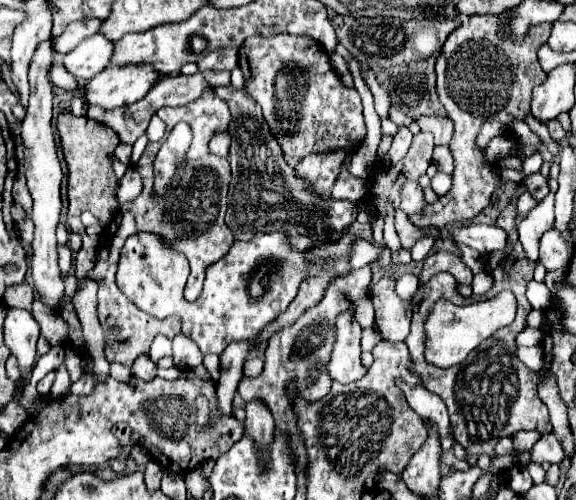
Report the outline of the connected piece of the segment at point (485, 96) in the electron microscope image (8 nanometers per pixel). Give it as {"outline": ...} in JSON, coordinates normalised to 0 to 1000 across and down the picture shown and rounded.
{"outline":[[[816,32],[806,48],[799,48],[788,64],[781,64],[781,72],[774,76],[764,112],[757,116],[757,148],[760,148],[760,192],[767,212],[774,216],[778,232],[785,236],[792,260],[781,284],[781,300],[788,312],[788,364],[778,388],[764,392],[753,408],[743,408],[729,428],[715,428],[708,432],[712,444],[722,456],[771,456],[778,448],[788,444],[802,444],[813,436],[823,436],[830,424],[837,424],[847,408],[851,408],[851,392],[865,372],[865,352],[854,344],[851,328],[844,328],[837,320],[837,296],[826,296],[823,280],[826,268],[837,252],[837,240],[868,240],[872,248],[878,248],[878,256],[885,260],[885,244],[892,236],[910,236],[920,224],[920,200],[924,200],[924,176],[931,168],[941,168],[948,160],[948,144],[938,136],[931,104],[941,88],[948,88],[951,72],[955,72],[955,48],[938,48],[927,52],[913,64],[910,84],[892,84],[889,76],[882,80],[868,80],[868,72],[861,68],[865,52],[865,36],[847,36],[847,32]]]}

